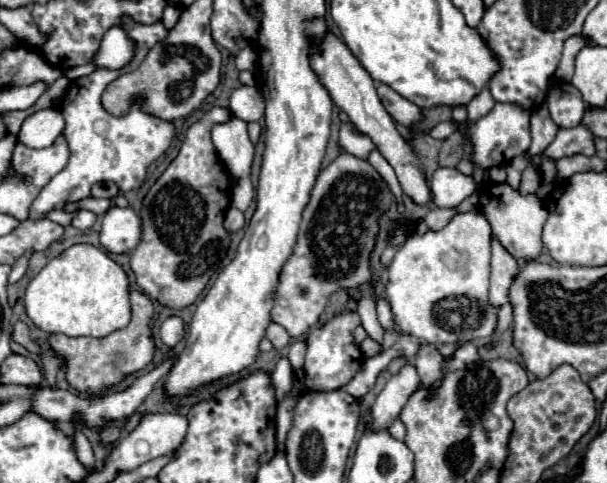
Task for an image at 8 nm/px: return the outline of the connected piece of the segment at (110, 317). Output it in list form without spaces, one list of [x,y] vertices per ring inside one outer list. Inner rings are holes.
[[[72,245],[54,257],[28,285],[26,313],[36,327],[68,337],[106,337],[130,323],[130,289],[126,271],[94,245]]]

